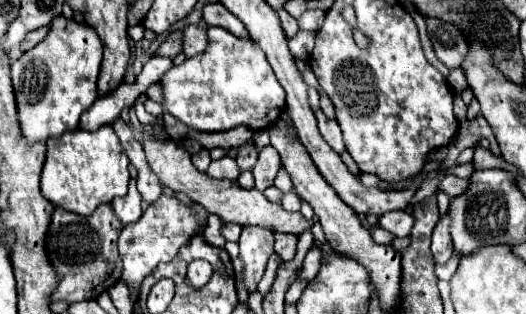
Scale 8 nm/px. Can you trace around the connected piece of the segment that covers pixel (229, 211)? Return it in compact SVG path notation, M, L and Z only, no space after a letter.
M131 107L129 116L132 128L138 130L144 136L142 146L144 146L150 170L170 190L184 192L192 202L202 204L210 214L218 214L224 222L234 222L234 224L240 224L240 226L248 226L248 224L264 226L264 228L272 228L276 232L290 232L290 234L296 234L296 236L306 230L306 218L300 212L286 212L280 204L272 204L270 200L266 200L266 196L258 190L242 190L236 182L214 180L214 178L198 172L192 166L190 154L184 150L182 144L178 144L174 140L172 142L162 142L162 140L156 140L154 136L146 134L144 124L138 120L134 107Z

